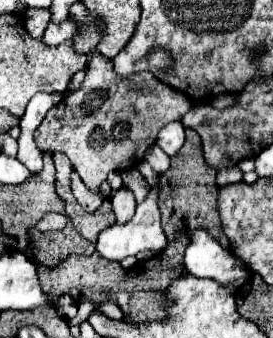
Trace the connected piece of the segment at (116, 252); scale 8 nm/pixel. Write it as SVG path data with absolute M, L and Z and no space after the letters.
M143 160L136 167L140 173L145 177L149 192L146 200L142 204L138 204L136 214L126 222L126 224L112 224L106 230L102 230L98 234L98 242L96 242L96 250L108 258L108 260L124 260L126 256L136 256L140 250L152 250L152 252L162 252L168 244L166 234L162 230L162 222L160 222L160 208L158 207L158 186L160 175L157 174L148 162Z

